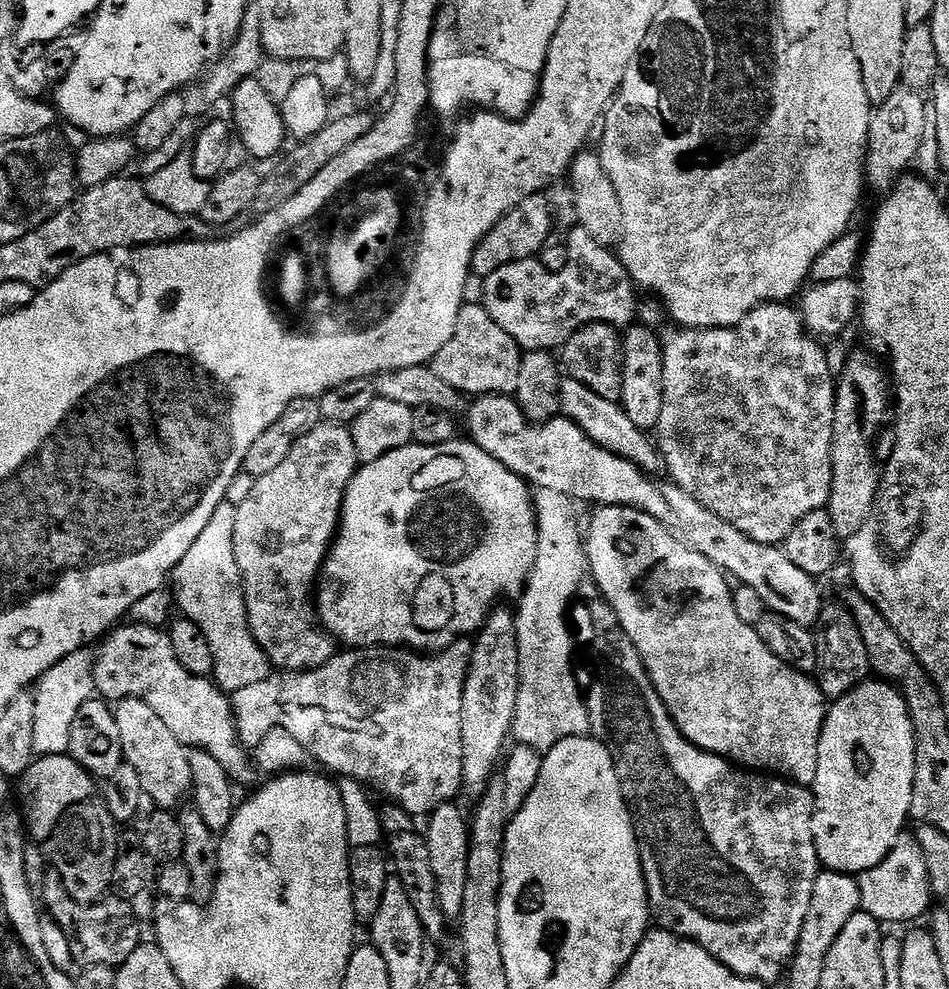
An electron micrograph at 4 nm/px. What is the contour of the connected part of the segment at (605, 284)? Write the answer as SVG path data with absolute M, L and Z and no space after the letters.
M573 228L566 240L569 265L561 273L551 273L543 268L539 259L533 258L507 264L494 270L494 274L484 277L484 308L490 314L490 318L494 318L494 322L498 322L498 326L502 326L502 330L506 330L506 334L510 334L510 338L516 340L521 349L534 352L563 349L565 342L577 330L585 328L588 324L609 324L611 328L624 330L637 323L638 289L632 283L632 276L624 269L619 255L590 238L585 228Z

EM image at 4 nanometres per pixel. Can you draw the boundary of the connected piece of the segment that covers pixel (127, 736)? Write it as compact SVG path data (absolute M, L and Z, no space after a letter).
M129 699L115 705L118 734L122 734L124 759L138 774L142 782L145 797L156 803L160 810L176 810L192 792L192 771L190 770L190 752L166 727L166 722L146 706L144 700Z

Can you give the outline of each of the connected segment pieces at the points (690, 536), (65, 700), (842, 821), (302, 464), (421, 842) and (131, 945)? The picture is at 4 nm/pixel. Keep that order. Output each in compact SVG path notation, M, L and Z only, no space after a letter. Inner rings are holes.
M511 395L481 396L467 405L468 432L473 444L490 454L529 485L558 490L573 501L585 500L591 506L617 504L650 514L678 542L692 548L721 572L729 571L740 578L743 587L755 590L762 597L765 609L777 616L790 618L811 629L820 624L822 599L813 576L800 570L787 557L785 549L775 544L752 540L730 526L718 514L706 510L702 502L690 498L686 490L665 482L655 484L653 477L626 458L615 456L598 446L572 420L557 418L546 424L534 424Z
M88 650L72 652L40 677L34 688L34 746L40 756L62 756L71 749L74 718L95 692L94 656Z
M879 678L865 680L833 704L836 705L827 709L818 742L814 842L825 869L859 874L876 868L891 854L892 847L901 839L904 823L909 823L916 769L916 735L902 694Z
M322 422L310 430L290 450L286 462L270 474L259 477L254 494L238 505L234 526L234 552L244 582L244 604L248 607L248 629L260 649L277 669L286 672L313 672L338 655L335 639L318 623L314 593L325 560L338 535L344 510L344 495L355 478L360 459L354 446L351 427Z
M395 802L389 805L388 809L380 812L380 825L384 831L384 840L390 853L390 864L394 869L395 879L402 882L406 896L410 898L410 904L414 906L414 910L418 910L418 918L422 922L425 935L429 941L436 942L447 934L450 920L440 909L438 882L434 878L427 835L421 829L420 832L416 829L417 821L407 810Z
M49 869L44 878L44 898L50 908L51 919L56 920L72 939L72 952L77 965L85 968L106 965L114 969L123 967L142 943L140 924L124 898L105 898L94 904L78 904L73 900L61 875Z

